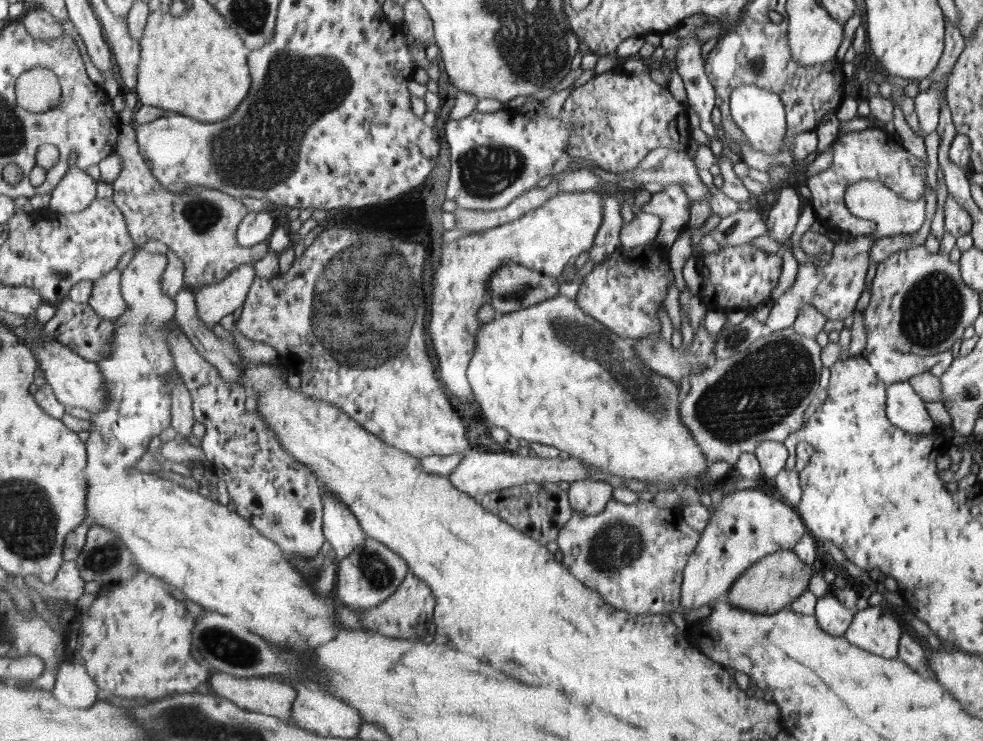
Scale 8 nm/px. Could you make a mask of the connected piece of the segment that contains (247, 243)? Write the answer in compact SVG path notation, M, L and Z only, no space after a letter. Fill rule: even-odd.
M268 208L262 211L248 211L237 229L239 245L251 248L267 243L274 231L274 219L268 213Z

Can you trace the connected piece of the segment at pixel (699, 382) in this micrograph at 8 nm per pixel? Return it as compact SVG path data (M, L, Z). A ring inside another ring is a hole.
M793 327L767 332L746 350L735 352L730 358L715 359L703 372L689 376L691 389L680 407L683 423L703 449L708 466L724 461L734 468L741 456L754 453L764 440L784 442L788 435L803 427L805 410L819 394L822 347L816 337L800 336Z

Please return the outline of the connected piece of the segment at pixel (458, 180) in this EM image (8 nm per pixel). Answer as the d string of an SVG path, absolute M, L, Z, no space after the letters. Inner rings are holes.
M506 109L495 113L483 113L476 110L472 111L466 118L462 120L450 119L444 125L444 138L448 143L450 150L450 177L448 178L448 185L445 190L445 198L448 200L454 200L456 206L462 209L470 209L477 211L497 211L506 208L510 203L514 202L516 198L524 194L526 191L530 191L531 188L537 186L538 182L545 176L550 176L553 165L563 153L569 152L569 144L571 144L571 138L573 129L568 126L568 122L564 121L562 117L553 118L550 114L544 114L544 116L538 116L536 120L526 120L526 116L521 112L512 112Z

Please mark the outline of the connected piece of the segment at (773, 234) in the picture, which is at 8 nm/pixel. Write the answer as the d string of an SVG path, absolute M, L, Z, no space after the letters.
M783 186L778 198L770 204L766 218L767 236L776 243L788 244L800 216L800 193Z

